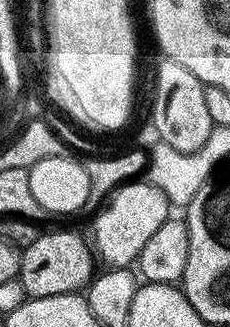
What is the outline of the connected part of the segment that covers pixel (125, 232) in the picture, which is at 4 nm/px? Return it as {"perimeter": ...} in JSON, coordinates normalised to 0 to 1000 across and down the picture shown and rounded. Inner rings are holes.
{"perimeter":[[[626,560],[613,578],[522,572],[465,606],[470,630],[417,664],[417,691],[400,700],[396,734],[409,774],[470,817],[557,817],[604,789],[617,755],[704,682],[739,673],[739,624],[722,593],[678,566]],[[417,734],[417,737],[413,737]],[[574,798],[574,801],[570,801]]]}

